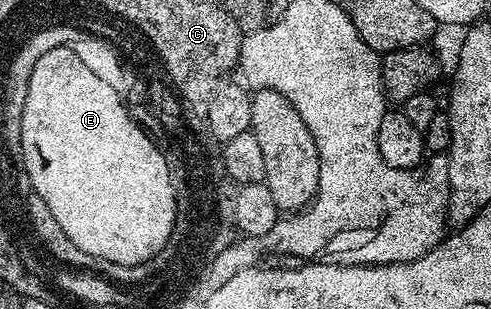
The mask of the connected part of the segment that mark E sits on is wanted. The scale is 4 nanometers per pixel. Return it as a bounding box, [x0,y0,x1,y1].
[21,48,177,266]

